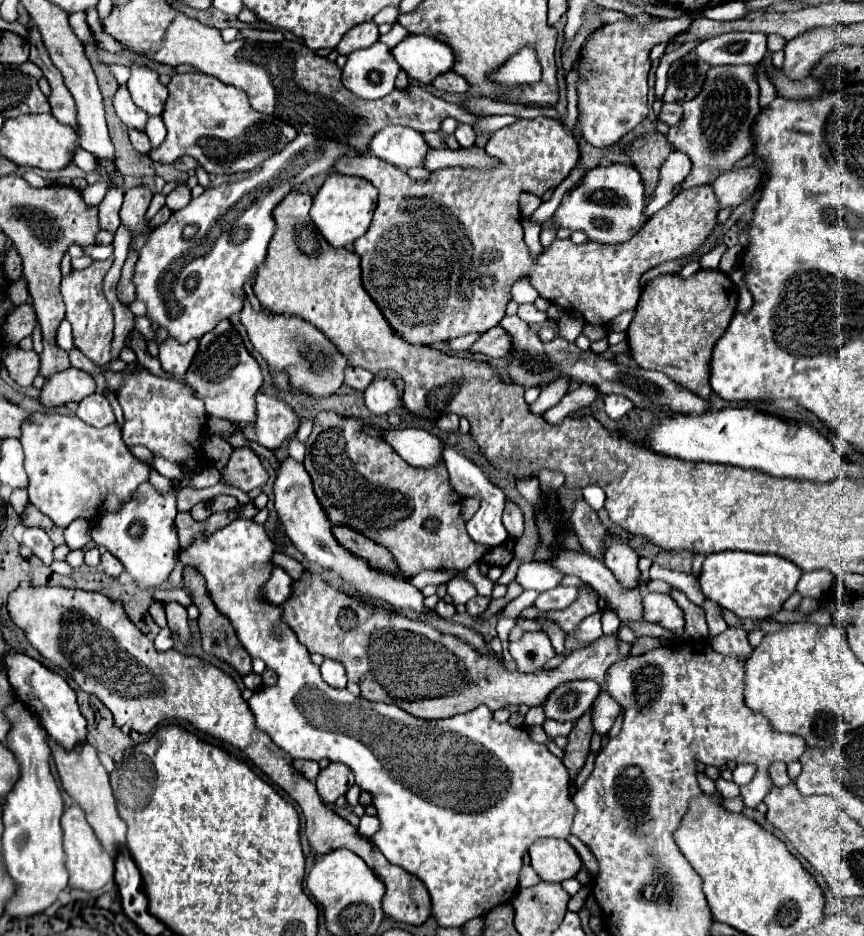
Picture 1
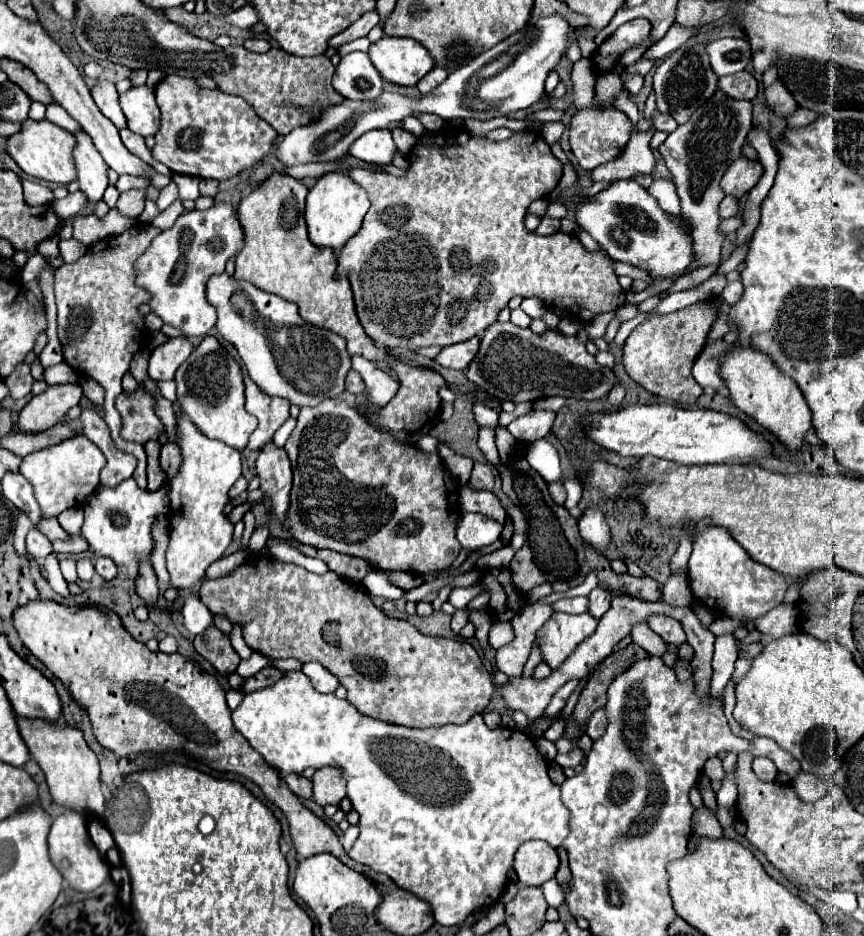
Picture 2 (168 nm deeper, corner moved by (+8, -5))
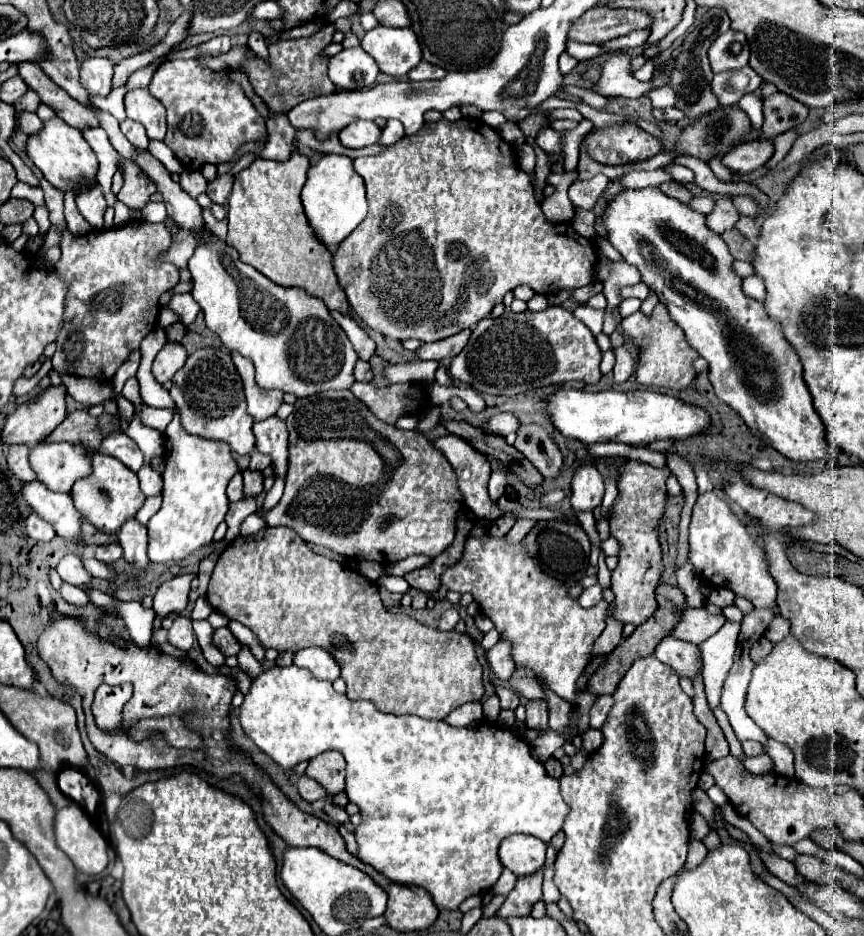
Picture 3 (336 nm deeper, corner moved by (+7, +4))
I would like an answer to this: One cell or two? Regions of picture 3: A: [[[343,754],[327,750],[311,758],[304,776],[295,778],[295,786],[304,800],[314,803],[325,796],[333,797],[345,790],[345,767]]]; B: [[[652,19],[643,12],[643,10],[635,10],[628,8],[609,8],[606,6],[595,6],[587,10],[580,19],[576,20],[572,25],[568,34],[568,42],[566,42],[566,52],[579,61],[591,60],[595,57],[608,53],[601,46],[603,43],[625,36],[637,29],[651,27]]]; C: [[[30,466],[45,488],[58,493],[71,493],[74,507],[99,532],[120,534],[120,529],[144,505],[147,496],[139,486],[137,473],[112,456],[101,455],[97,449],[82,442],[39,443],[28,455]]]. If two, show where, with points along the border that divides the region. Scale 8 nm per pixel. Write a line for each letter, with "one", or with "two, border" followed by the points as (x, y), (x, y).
A: two, border (306, 773), (309, 777), (315, 779), (328, 795)
B: two, border (569, 37), (576, 41), (600, 45)
C: two, border (96, 453), (91, 457), (91, 474), (82, 476), (71, 487), (71, 492)

